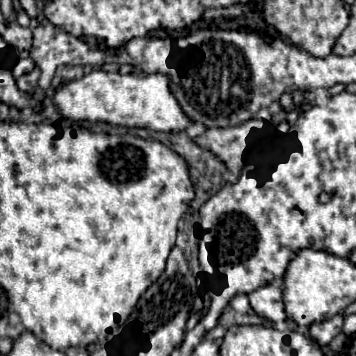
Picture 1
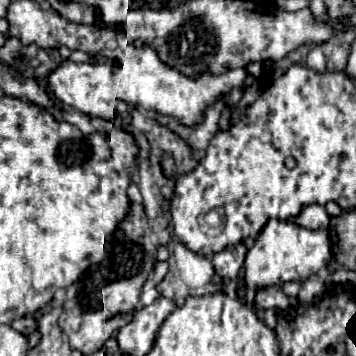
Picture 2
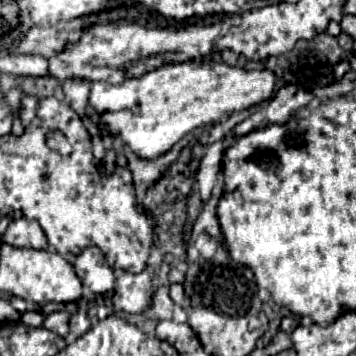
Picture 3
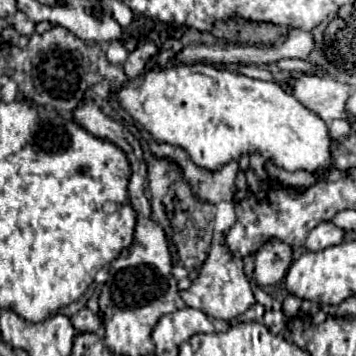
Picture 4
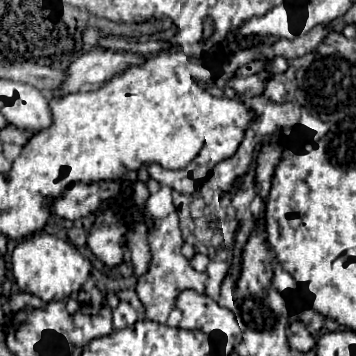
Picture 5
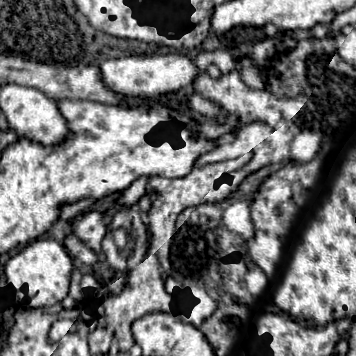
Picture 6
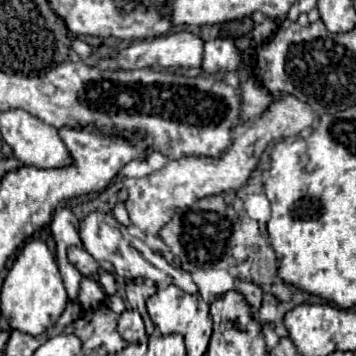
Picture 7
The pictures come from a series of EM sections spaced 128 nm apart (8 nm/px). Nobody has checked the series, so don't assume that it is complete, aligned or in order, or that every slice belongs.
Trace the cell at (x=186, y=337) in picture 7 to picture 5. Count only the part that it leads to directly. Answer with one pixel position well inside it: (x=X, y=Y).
(x=198, y=312)

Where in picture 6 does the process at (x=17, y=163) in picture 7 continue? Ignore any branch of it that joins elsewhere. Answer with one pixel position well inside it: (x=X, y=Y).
(x=0, y=140)

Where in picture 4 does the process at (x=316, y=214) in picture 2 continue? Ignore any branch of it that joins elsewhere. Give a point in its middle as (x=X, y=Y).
(x=326, y=235)

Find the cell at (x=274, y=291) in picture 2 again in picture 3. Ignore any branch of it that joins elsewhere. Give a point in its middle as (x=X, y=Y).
(x=78, y=324)

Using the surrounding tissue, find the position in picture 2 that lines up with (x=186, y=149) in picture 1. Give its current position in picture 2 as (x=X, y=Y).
(x=152, y=113)

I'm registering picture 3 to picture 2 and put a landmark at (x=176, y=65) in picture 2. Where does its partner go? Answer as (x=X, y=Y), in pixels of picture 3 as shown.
(x=157, y=82)

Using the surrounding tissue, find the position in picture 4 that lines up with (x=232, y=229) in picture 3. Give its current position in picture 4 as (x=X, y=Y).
(x=129, y=231)

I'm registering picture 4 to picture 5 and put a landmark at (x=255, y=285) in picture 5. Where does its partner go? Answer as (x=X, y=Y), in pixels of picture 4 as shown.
(x=139, y=268)

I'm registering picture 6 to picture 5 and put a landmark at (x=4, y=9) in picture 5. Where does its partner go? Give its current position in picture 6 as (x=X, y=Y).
(x=9, y=7)

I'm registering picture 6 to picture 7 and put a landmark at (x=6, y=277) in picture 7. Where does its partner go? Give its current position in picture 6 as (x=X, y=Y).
(x=8, y=264)

